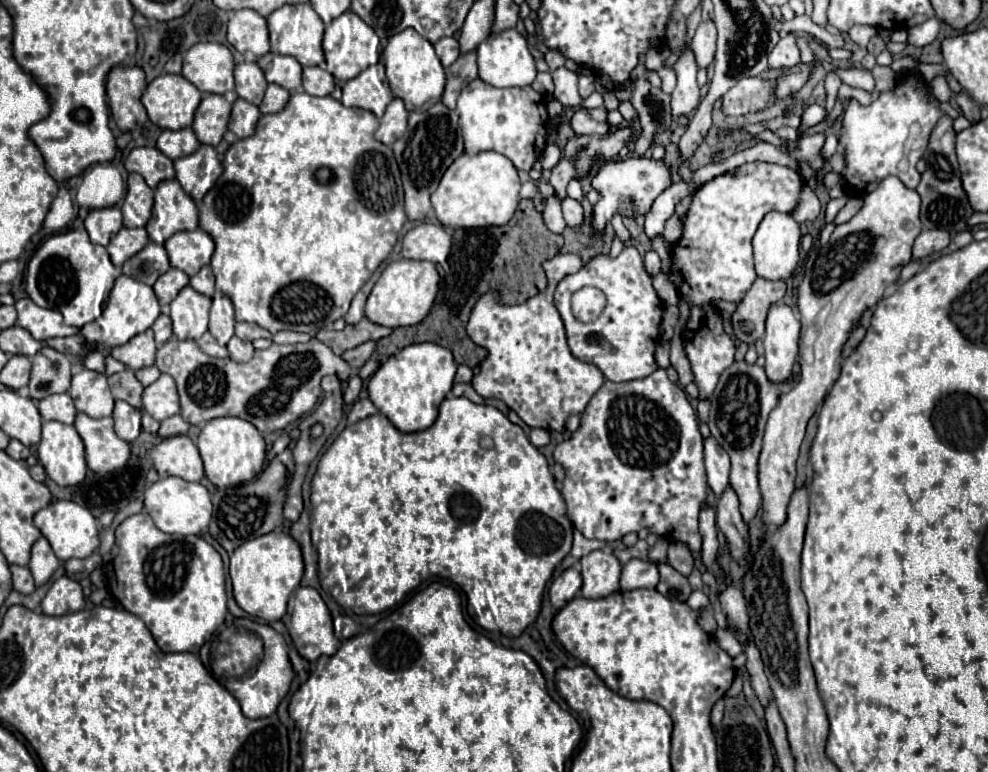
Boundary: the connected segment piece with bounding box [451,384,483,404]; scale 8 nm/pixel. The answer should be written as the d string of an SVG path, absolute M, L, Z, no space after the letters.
M453 384L451 394L453 394L453 396L463 396L463 398L467 398L467 400L471 400L471 402L477 402L477 404L483 402L483 398L473 390L471 384Z

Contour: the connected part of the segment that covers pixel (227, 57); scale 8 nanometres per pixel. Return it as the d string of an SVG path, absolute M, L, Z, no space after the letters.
M203 42L187 50L181 74L201 92L225 94L235 88L233 66L235 62L227 46Z

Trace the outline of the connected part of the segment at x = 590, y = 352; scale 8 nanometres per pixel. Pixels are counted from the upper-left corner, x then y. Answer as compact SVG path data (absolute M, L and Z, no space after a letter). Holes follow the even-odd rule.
M625 246L617 258L597 254L579 272L565 276L555 288L555 306L565 324L571 354L581 362L595 364L607 380L629 382L645 378L657 370L655 340L659 338L663 304L653 288L651 276L643 266L643 256L635 246ZM583 286L595 286L607 296L605 316L599 316L595 322L589 324L575 320L569 300L569 296Z

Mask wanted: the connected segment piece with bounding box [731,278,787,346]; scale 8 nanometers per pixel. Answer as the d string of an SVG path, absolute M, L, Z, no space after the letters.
M757 278L753 286L745 292L743 300L737 304L737 310L731 316L733 334L739 342L753 346L765 332L765 318L771 304L783 300L785 296L783 280L763 280Z

